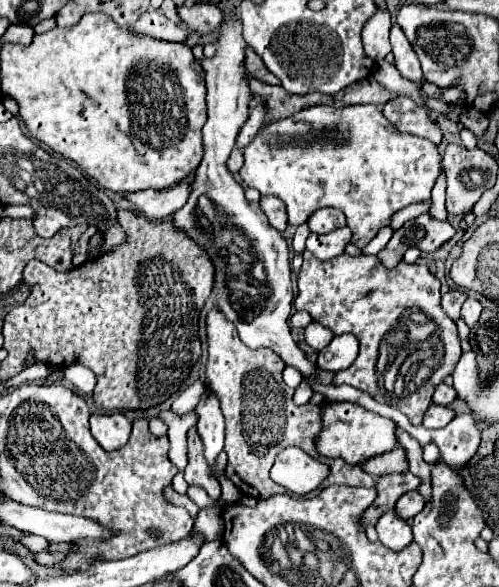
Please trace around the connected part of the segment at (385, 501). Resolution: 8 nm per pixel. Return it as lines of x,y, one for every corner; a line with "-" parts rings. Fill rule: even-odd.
395,473
395,475
389,475
389,477
376,477
375,479
377,489
379,489
379,495
377,499
371,503
371,507
367,507
365,515
361,515
361,519
357,521
359,527
367,527
367,525
375,525
377,519
385,513
385,511
391,511
395,501
405,495
407,491
413,491
417,489
417,485
421,483
419,477
415,477
413,473

